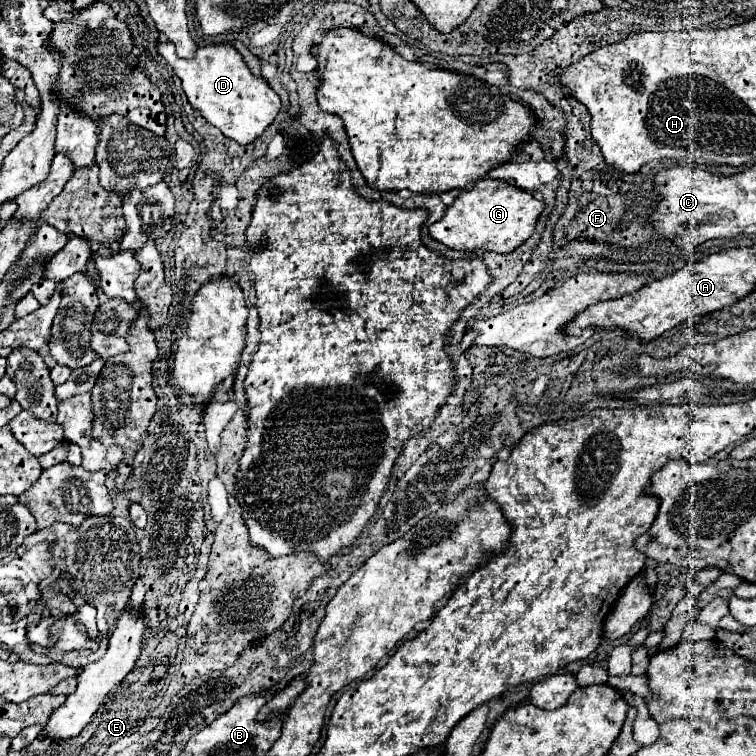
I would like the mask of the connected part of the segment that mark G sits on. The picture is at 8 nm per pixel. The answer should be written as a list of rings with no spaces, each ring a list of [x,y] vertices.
[[[480,179],[456,197],[444,217],[430,225],[428,233],[432,239],[458,251],[484,249],[494,253],[510,253],[532,235],[542,209],[544,201],[534,199],[532,193],[518,189],[516,185],[498,179]]]

